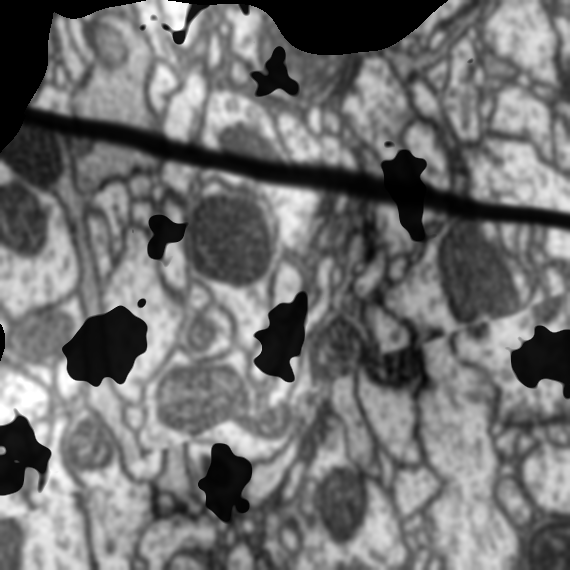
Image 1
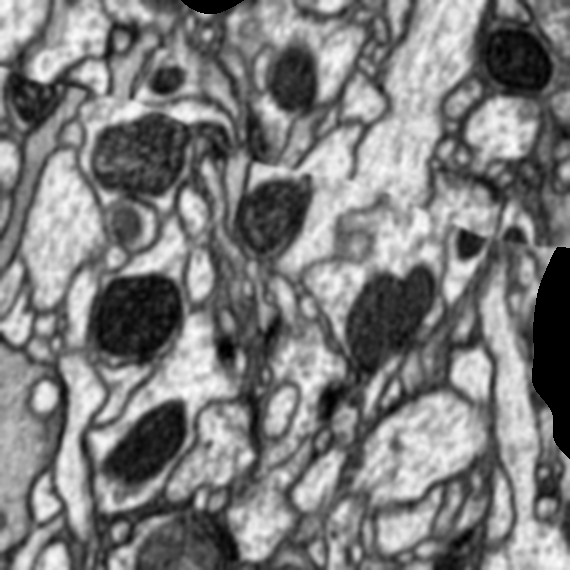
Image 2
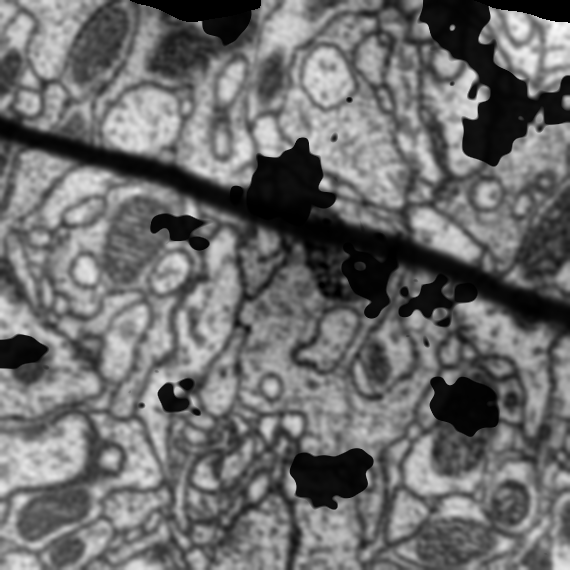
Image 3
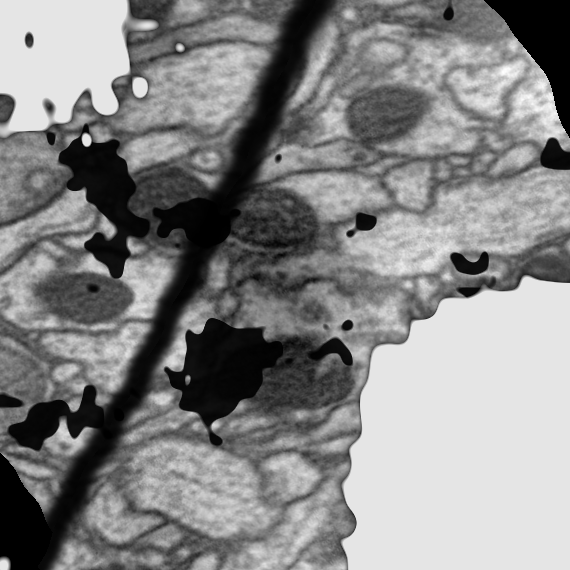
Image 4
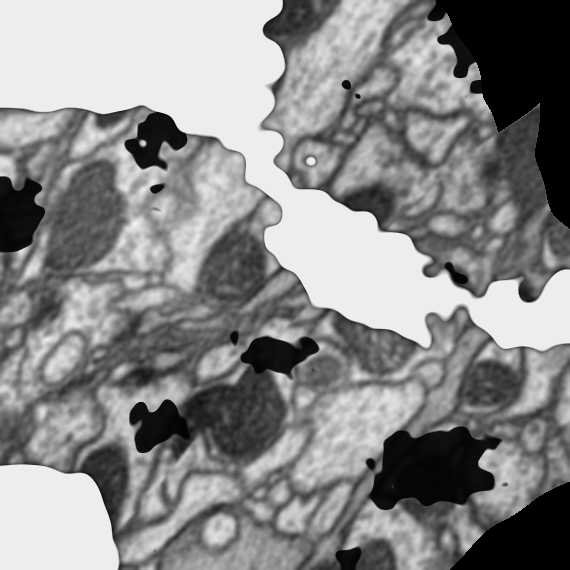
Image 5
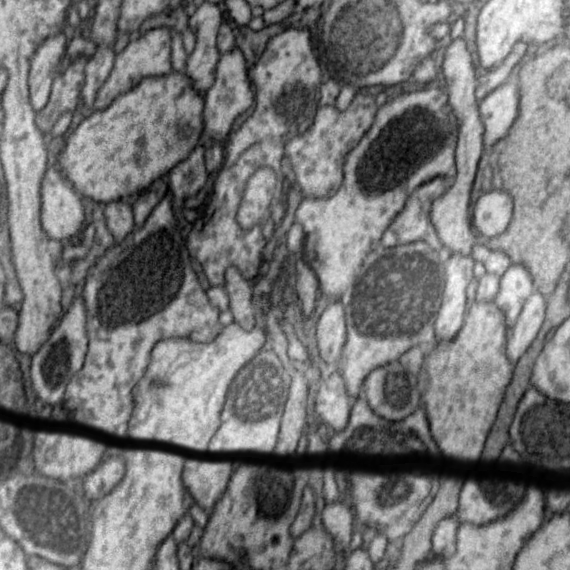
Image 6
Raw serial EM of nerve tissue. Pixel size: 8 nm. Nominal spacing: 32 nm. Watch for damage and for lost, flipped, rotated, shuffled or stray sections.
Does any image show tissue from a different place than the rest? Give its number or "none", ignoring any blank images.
3

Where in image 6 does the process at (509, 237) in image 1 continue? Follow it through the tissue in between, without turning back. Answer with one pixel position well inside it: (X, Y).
(118, 216)

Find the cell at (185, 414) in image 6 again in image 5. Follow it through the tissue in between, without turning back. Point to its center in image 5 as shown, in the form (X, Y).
(230, 174)

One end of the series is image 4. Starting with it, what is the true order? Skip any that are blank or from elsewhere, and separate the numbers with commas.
4, 1, 2, 5, 6

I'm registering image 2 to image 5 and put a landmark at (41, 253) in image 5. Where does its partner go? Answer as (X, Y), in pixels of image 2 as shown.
(382, 375)

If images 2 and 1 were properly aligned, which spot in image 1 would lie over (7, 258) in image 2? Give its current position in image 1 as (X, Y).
(92, 272)

